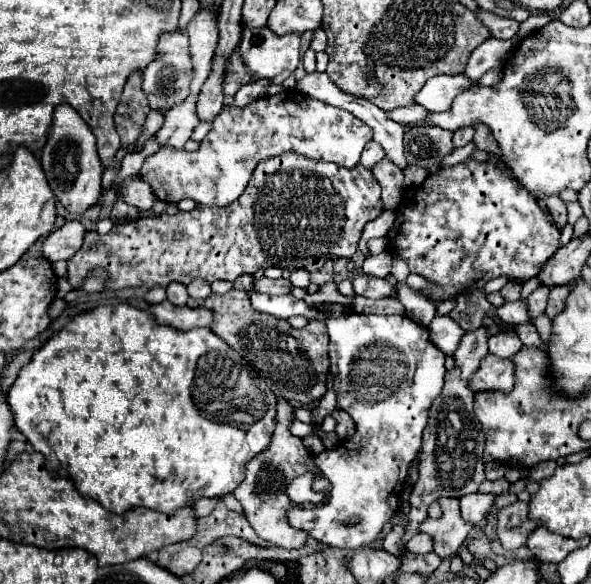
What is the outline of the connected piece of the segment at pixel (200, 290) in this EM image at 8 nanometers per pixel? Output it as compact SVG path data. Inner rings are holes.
M195 279L193 283L189 283L189 285L187 285L187 291L189 291L189 295L191 295L193 299L197 299L197 301L203 301L205 297L211 295L211 287L209 287L209 283L205 283L203 279Z

